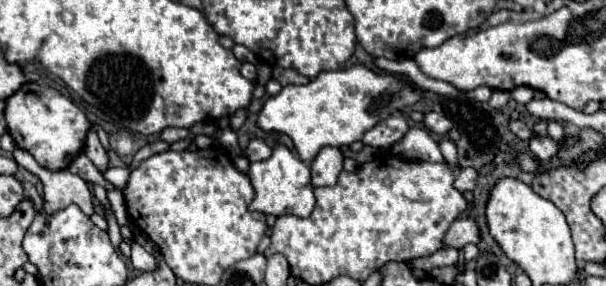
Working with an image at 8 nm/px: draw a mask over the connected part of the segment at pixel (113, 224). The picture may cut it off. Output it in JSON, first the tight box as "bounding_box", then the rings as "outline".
{"bounding_box":[103,208,123,249],"outline":[[[103,208],[103,211],[104,211],[104,214],[105,214],[107,222],[108,222],[107,232],[108,232],[110,241],[111,241],[112,245],[116,249],[118,249],[120,243],[123,241],[123,238],[120,233],[120,227],[110,210]]]}

